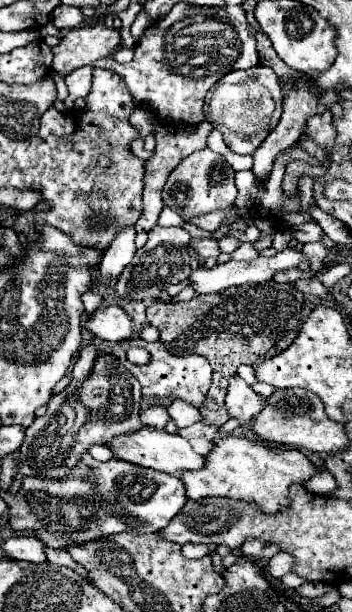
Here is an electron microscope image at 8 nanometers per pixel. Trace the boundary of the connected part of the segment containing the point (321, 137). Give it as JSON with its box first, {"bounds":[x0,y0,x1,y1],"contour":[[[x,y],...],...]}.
{"bounds":[307,110,336,156],"contour":[[[329,110],[321,116],[315,115],[307,120],[307,136],[311,141],[318,144],[327,156],[336,136],[336,130],[332,124],[332,113]]]}

